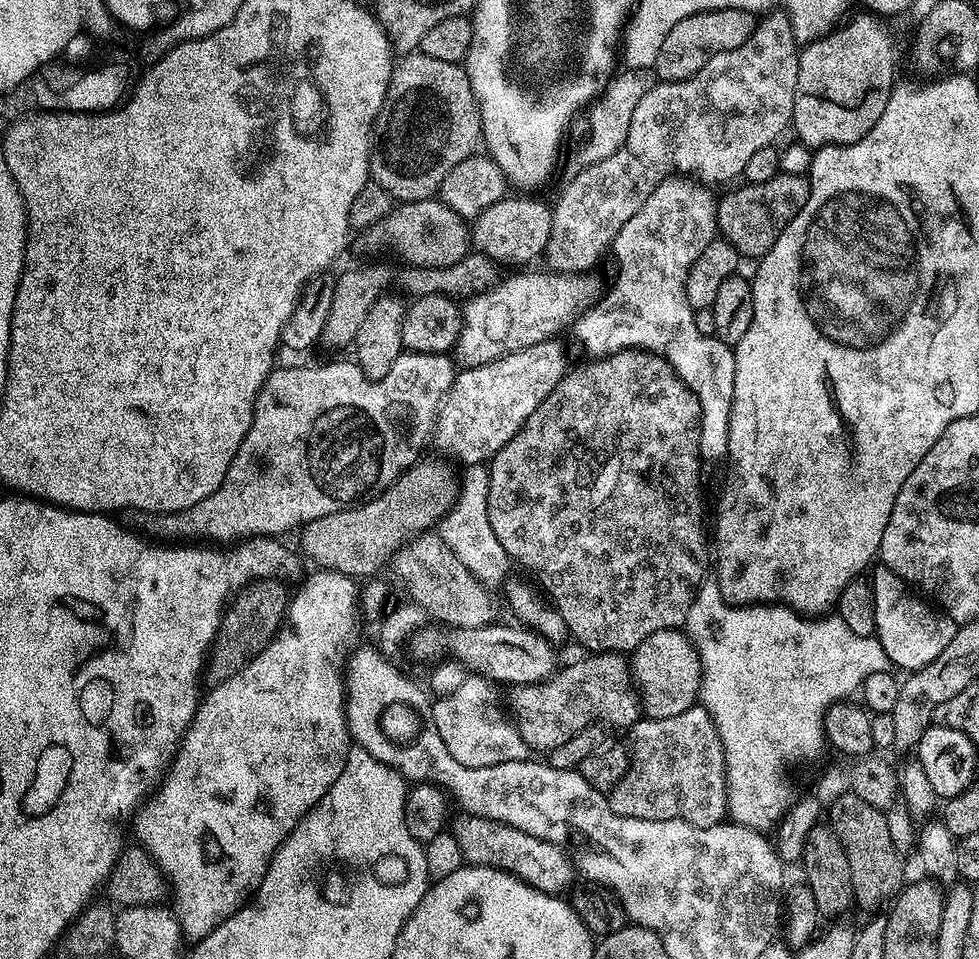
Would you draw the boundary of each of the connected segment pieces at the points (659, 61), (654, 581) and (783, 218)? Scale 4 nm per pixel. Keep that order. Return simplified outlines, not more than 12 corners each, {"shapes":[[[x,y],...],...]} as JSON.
{"shapes":[[[740,8],[696,12],[662,40],[652,70],[692,77],[755,28]],[[659,357],[565,374],[487,465],[571,639],[680,628],[700,408]],[[807,175],[716,200],[719,235],[763,258],[808,197]]]}

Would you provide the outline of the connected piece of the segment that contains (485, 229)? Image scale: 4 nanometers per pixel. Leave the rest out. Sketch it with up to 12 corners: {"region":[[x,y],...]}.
{"region":[[505,195],[470,224],[497,265],[543,257],[552,208]]}

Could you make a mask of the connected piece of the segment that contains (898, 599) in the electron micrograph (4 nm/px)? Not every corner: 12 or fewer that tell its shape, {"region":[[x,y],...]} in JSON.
{"region":[[871,569],[874,635],[887,663],[924,667],[958,625]]}

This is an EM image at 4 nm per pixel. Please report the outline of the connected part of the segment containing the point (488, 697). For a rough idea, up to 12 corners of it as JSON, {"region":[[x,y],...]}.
{"region":[[465,675],[430,723],[467,768],[529,759],[501,689]]}

